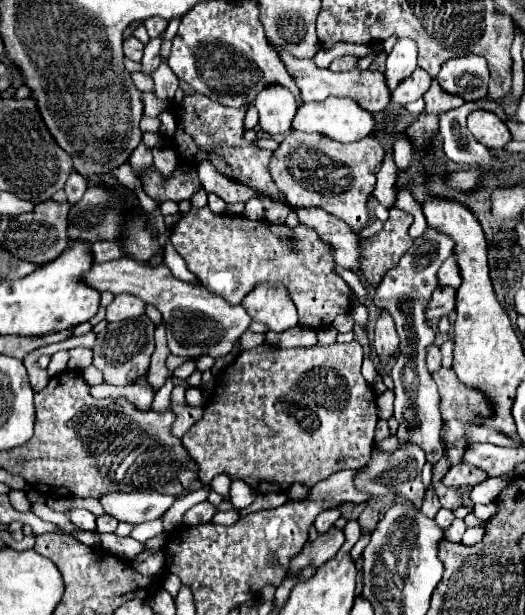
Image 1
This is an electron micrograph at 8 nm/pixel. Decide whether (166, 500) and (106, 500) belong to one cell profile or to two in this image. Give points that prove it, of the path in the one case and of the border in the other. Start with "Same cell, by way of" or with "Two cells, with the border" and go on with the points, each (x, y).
Same cell, by way of (136, 504)

